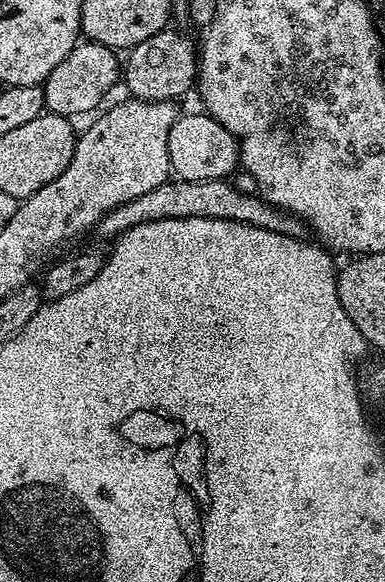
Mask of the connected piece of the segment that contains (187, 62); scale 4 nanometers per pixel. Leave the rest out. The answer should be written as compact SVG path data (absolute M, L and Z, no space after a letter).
M166 30L159 34L151 34L147 42L139 42L134 48L128 49L123 60L123 84L129 87L128 95L135 100L167 100L176 101L176 96L181 96L190 87L194 87L199 75L199 52L185 36L177 32Z

